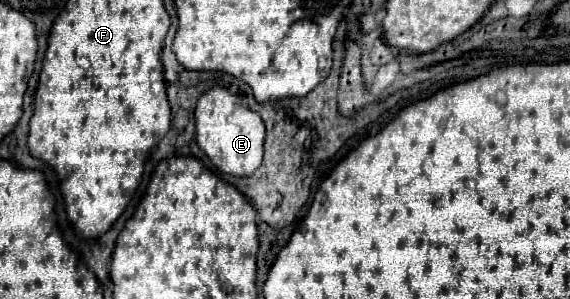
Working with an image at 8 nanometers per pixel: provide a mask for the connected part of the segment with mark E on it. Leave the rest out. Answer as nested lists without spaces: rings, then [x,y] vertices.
[[[213,86],[197,100],[195,106],[195,138],[199,148],[209,156],[209,160],[225,174],[249,176],[253,174],[263,158],[265,126],[257,112],[249,110],[241,96],[231,94],[223,86]]]

